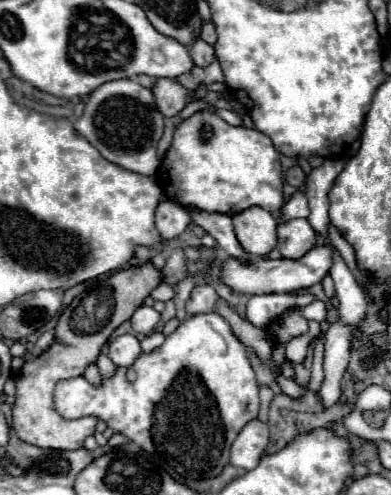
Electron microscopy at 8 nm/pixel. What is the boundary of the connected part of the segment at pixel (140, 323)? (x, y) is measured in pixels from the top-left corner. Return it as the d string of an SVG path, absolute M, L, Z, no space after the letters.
M140 306L132 316L132 328L138 336L150 336L160 322L160 314L150 306Z

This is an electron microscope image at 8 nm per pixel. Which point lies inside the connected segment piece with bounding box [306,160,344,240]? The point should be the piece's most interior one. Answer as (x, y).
(320, 179)

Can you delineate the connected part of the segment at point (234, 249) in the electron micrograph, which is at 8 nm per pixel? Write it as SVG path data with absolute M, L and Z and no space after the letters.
M188 210L192 216L192 222L202 226L212 238L216 238L218 246L234 258L250 258L250 254L246 254L240 246L240 242L236 240L234 234L234 226L232 226L232 218L226 214L198 214L198 210Z

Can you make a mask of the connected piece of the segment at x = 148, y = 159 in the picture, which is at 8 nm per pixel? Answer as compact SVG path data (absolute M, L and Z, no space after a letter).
M114 80L98 86L74 126L106 160L144 176L158 172L160 158L156 144L164 134L164 116L154 106L152 90L140 86L136 80Z

